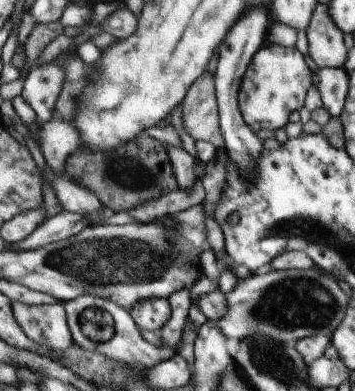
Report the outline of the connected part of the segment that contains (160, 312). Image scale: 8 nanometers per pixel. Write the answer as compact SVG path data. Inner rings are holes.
M161 297L138 302L131 314L140 329L162 333L172 318L173 309L170 300Z

